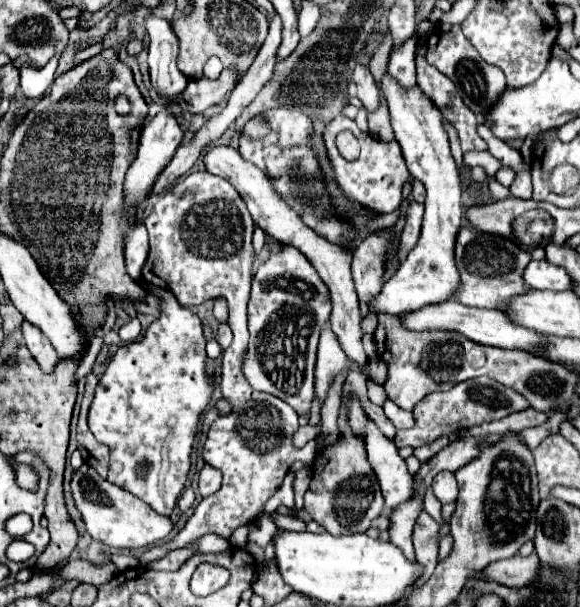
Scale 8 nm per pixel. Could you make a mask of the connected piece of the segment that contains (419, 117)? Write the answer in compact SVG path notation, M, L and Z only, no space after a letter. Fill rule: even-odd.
M385 74L381 80L381 88L389 104L391 126L395 138L403 148L407 168L411 176L415 180L421 180L427 188L423 228L417 246L411 250L399 270L383 284L381 292L373 296L373 300L367 304L369 314L403 314L417 310L425 304L437 304L447 298L451 300L455 288L459 286L459 272L453 260L453 246L463 218L461 180L455 168L455 160L451 160L447 132L443 132L441 126L441 112L433 104L427 104L423 96L419 96L419 86L403 90L395 84L395 80Z

